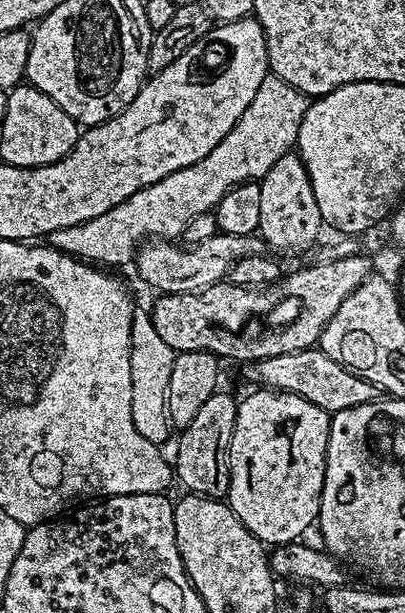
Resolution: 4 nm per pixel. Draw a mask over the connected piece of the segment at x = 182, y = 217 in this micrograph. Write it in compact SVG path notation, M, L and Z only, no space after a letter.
M268 73L254 100L250 100L250 108L242 112L238 124L226 132L210 156L198 160L198 164L190 164L190 168L170 172L170 176L158 180L158 184L150 184L150 188L134 192L134 196L122 200L122 204L110 208L110 212L102 216L94 216L94 220L50 232L46 236L47 245L64 254L108 267L124 266L127 262L129 265L138 243L143 240L179 239L194 216L215 211L222 196L226 196L237 182L264 178L266 172L270 172L270 168L274 168L274 164L296 146L296 137L309 105L309 99L302 91L286 84L286 80L278 75Z

